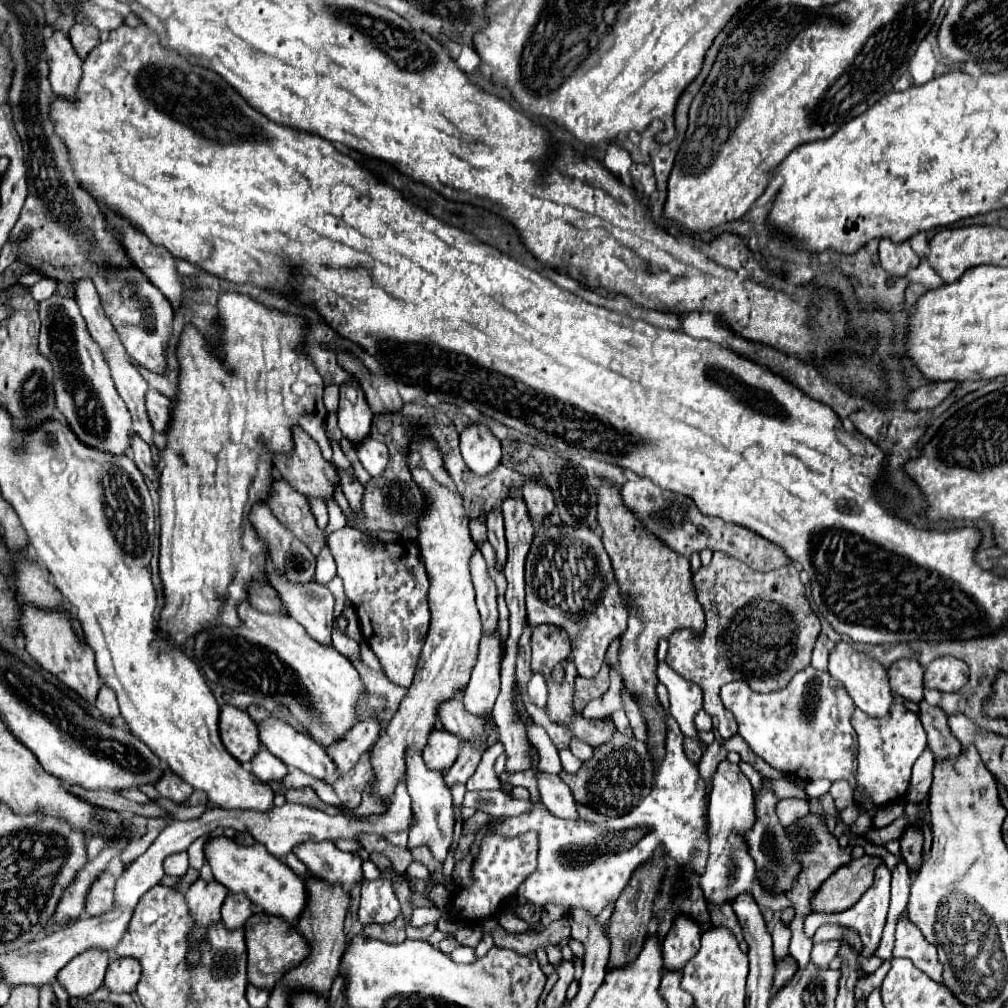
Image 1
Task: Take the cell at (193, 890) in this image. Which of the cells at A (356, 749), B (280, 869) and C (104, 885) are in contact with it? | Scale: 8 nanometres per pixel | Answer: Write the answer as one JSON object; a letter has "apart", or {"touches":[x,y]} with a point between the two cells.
{"A":"apart","B":{"touches":[222,884]},"C":"apart"}

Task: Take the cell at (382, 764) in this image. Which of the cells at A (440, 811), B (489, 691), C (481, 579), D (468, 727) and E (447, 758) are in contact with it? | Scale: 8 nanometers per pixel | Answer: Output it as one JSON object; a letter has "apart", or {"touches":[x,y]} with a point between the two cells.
{"A":{"touches":[405,760]},"B":{"touches":[473,664]},"C":{"touches":[474,591]},"D":{"touches":[442,704]},"E":{"touches":[428,737]}}

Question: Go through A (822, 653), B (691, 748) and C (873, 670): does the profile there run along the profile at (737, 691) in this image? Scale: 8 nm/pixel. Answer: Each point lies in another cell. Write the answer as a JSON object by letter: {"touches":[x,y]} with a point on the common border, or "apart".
{"A":{"touches":[817,669]},"B":"apart","C":{"touches":[843,687]}}

